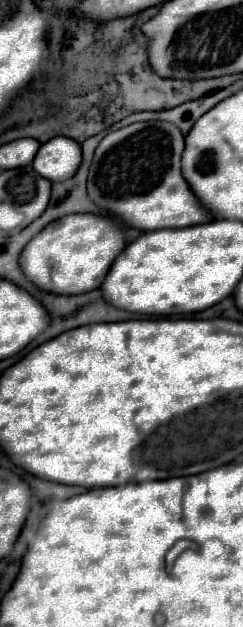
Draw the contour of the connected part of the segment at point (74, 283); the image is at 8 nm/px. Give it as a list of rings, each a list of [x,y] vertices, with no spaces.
[[[77,213],[51,221],[21,251],[19,267],[23,275],[41,291],[53,295],[81,295],[99,287],[111,263],[123,251],[123,231],[109,219]]]

